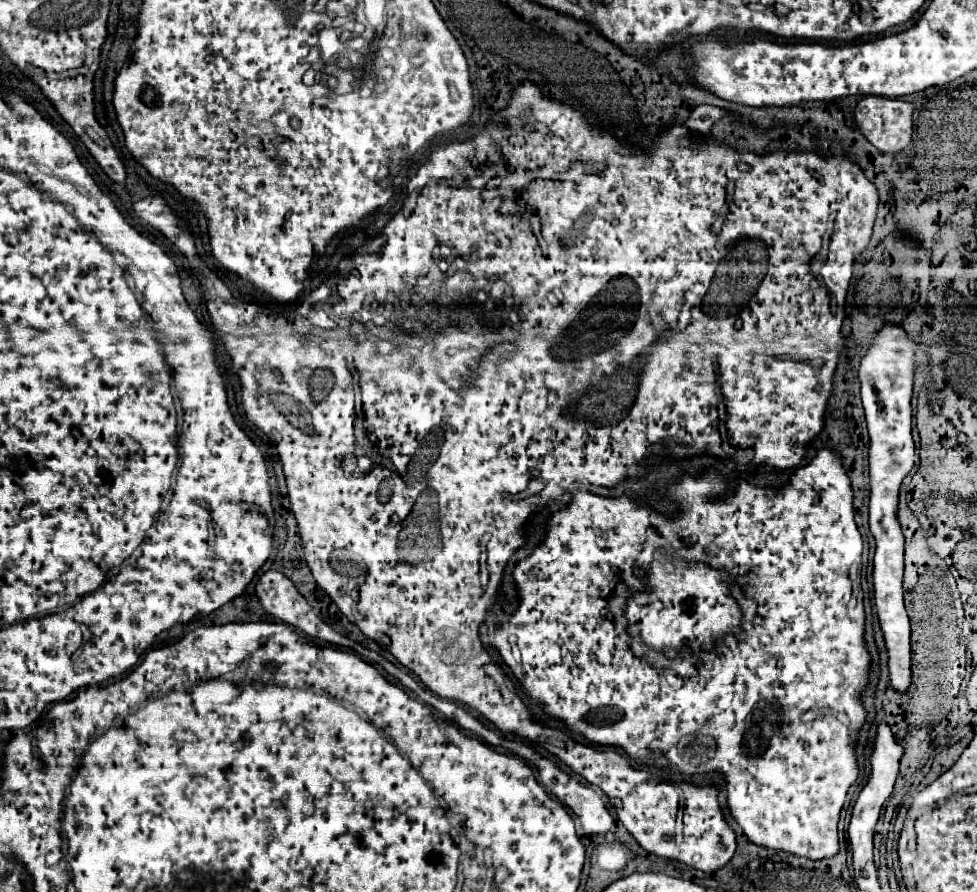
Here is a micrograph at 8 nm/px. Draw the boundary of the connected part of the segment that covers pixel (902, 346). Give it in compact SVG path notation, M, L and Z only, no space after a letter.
M885 324L871 342L859 366L861 400L869 430L869 528L877 550L873 557L875 608L887 648L887 668L897 692L907 692L911 682L911 626L903 606L903 532L897 522L897 498L903 478L913 468L915 446L911 436L911 394L915 370L915 342L897 324Z

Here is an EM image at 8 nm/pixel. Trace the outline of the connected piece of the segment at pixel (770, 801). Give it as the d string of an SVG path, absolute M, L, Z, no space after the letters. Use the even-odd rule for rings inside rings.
M819 450L817 456L807 466L799 468L789 478L787 486L781 490L757 488L745 480L737 480L737 486L733 488L733 492L729 496L723 496L727 490L729 490L729 482L721 474L717 474L715 470L709 470L697 478L681 478L679 484L669 488L671 498L681 506L681 514L677 516L677 520L669 520L669 518L653 512L651 508L637 506L627 498L601 498L601 496L593 496L587 492L577 492L565 510L561 510L549 518L547 536L545 536L543 544L537 546L525 562L517 564L517 570L513 572L513 576L515 576L515 584L517 584L517 592L519 592L519 608L511 614L509 622L505 622L501 628L489 626L489 630L491 630L489 644L499 650L501 658L513 670L515 678L521 682L525 692L531 698L539 700L551 716L557 716L559 720L563 720L569 730L583 734L593 744L619 746L631 756L631 760L641 762L641 764L659 764L659 766L665 766L667 770L677 770L681 774L721 772L725 776L727 790L729 790L727 800L729 800L731 814L739 822L739 826L743 828L745 836L751 842L755 842L759 846L773 848L773 850L783 850L783 852L791 852L797 856L805 856L811 860L833 858L839 852L839 836L837 836L839 814L845 804L845 796L847 796L849 786L859 776L855 752L853 752L851 744L853 744L853 736L857 736L857 732L865 720L865 708L863 708L859 696L867 684L869 662L871 662L865 642L863 642L863 632L865 632L863 630L863 626L865 626L863 592L862 590L859 593L853 592L853 576L857 578L859 568L861 568L863 540L861 540L861 534L859 534L857 524L853 520L855 512L853 512L851 482L843 470L841 458L831 450ZM647 540L653 548L661 548L655 552L653 564L651 564L653 550L643 550L643 544ZM663 548L679 548L681 554L685 554L689 548L693 548L693 556L699 556L703 564L695 564L695 566L683 564L683 560L679 560L679 554L675 550L665 552ZM649 564L651 564L651 590L653 592L647 592L649 586L641 578L647 572ZM705 564L711 568L725 570L725 572L711 570ZM623 570L631 572L629 584L635 590L639 590L629 600L625 614L623 614L625 620L629 620L629 624L627 624L629 632L625 630L625 624L613 622L613 616L607 610L607 600L609 600L609 596L613 596L615 584L617 584ZM731 576L735 580L735 586L739 588L739 594L735 598L733 598L733 588L731 588ZM739 606L743 608L743 632L739 632L739 622L741 622L741 608ZM729 632L731 634L739 632L739 636L725 636ZM629 634L641 636L647 644L661 648L667 658L679 656L681 648L685 644L691 646L695 654L699 654L703 648L709 648L711 644L713 646L709 650L703 650L701 656L697 658L697 672L699 674L693 678L681 678L671 668L653 668L645 658L635 656L631 652ZM809 708L827 708L827 710L817 714L813 720L803 720L803 714ZM755 720L761 720L761 728L755 726Z

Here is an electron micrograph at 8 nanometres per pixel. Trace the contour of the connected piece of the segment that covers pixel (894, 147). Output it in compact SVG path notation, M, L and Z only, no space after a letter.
M865 96L857 108L855 108L855 122L863 136L881 152L899 152L911 142L911 132L913 132L913 114L915 105L903 100L893 100L893 98L881 98L881 96Z

